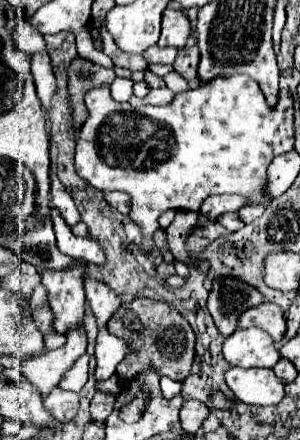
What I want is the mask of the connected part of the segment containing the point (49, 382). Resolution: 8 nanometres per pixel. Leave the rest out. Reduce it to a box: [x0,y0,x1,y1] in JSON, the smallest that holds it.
[21,328,87,398]

